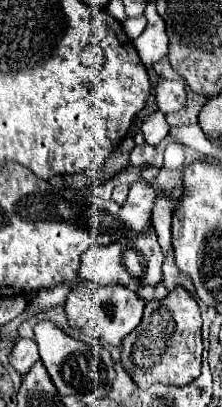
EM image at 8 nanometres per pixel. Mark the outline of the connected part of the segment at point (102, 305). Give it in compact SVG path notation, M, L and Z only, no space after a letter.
M83 280L69 292L65 302L65 314L75 330L83 330L87 336L99 338L107 344L121 346L121 340L141 322L143 306L145 302L139 300L135 292L123 286L97 286L95 282Z

